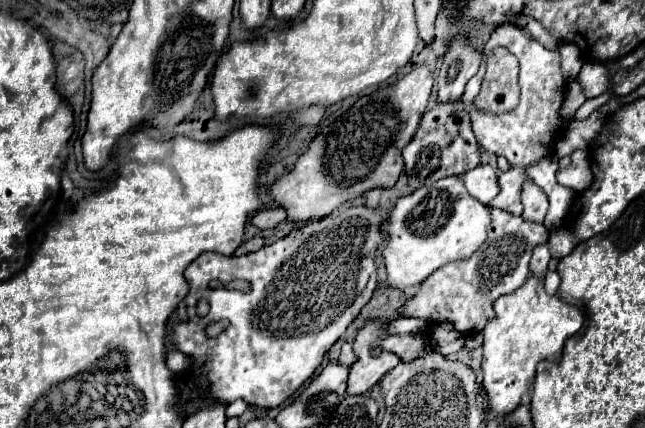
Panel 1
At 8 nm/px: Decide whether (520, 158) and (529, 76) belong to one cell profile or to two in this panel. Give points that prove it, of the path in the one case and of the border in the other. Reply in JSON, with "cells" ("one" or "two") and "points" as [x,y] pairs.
{"cells":"one","points":[[521,155],[514,143]]}

